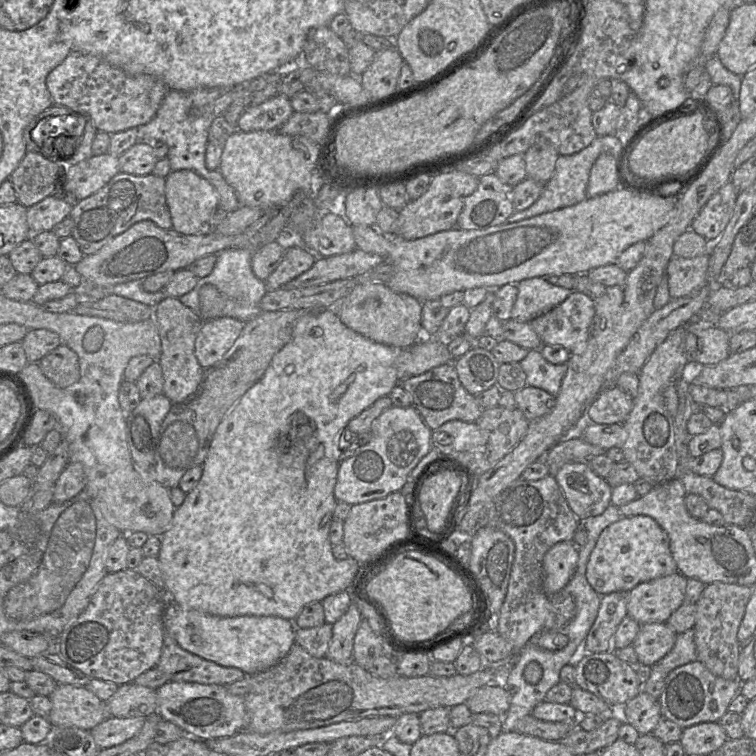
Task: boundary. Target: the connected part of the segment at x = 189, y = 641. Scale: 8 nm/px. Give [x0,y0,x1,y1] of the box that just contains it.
[164,599,295,674]

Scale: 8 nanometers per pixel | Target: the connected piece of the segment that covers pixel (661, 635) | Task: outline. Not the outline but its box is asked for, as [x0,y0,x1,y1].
[632,623,678,665]

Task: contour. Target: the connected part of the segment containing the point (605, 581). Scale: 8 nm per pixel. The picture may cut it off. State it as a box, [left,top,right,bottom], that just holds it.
[586,515,677,596]

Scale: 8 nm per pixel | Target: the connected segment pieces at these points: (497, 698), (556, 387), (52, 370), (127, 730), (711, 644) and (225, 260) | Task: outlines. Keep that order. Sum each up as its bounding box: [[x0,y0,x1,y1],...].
[[465,681,511,717],[519,348,568,396],[37,343,80,388],[90,717,146,749],[693,581,751,680],[178,249,267,323]]

